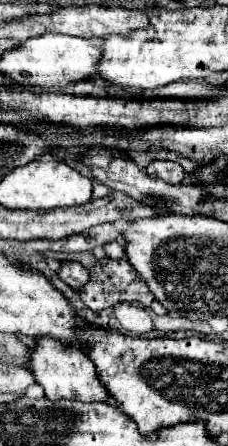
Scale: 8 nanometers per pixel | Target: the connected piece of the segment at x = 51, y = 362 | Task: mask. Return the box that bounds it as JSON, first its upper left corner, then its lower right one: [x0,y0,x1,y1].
[30,337,110,403]

